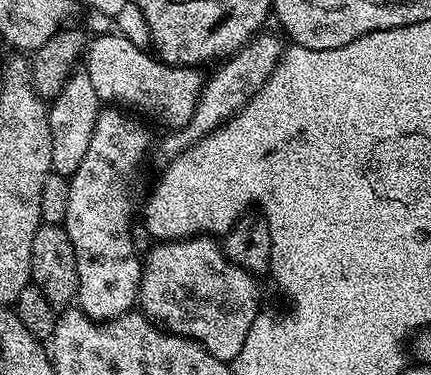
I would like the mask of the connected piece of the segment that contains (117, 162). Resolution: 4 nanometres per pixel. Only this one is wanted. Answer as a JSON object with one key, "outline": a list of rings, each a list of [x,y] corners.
{"outline":[[[120,107],[101,108],[94,123],[94,135],[90,135],[90,147],[86,151],[78,171],[68,182],[70,207],[66,207],[64,230],[74,243],[74,255],[78,267],[78,308],[91,321],[109,321],[133,312],[140,295],[142,261],[136,258],[136,241],[132,238],[132,188],[136,185],[136,172],[148,157],[148,129],[143,120],[135,121],[131,112]]]}

